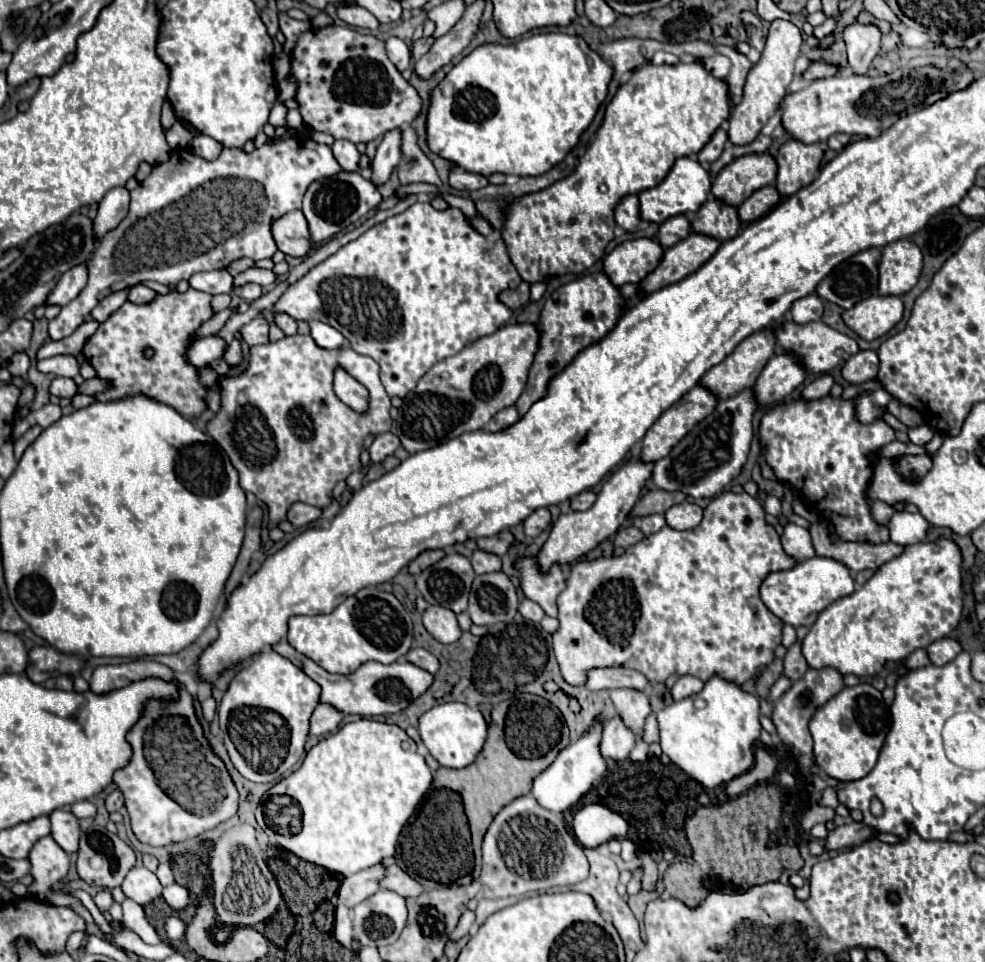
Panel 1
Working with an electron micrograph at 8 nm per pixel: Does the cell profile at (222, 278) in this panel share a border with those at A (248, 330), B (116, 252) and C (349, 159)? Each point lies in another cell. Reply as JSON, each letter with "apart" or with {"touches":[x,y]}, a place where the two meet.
{"A":"apart","B":{"touches":[208,270]},"C":"apart"}

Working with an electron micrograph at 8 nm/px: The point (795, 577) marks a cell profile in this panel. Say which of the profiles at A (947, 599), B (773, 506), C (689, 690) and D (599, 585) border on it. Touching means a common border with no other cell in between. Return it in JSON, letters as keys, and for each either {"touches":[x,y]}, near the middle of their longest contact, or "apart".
{"A":{"touches":[831,604]},"B":"apart","C":"apart","D":{"touches":[760,592]}}

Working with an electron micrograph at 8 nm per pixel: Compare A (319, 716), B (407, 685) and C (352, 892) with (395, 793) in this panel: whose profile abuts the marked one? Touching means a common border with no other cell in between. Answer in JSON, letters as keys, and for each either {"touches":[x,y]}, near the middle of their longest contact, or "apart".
{"A":{"touches":[333,732]},"B":{"touches":[370,718]},"C":{"touches":[361,870]}}

